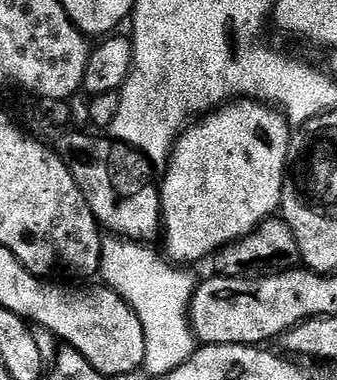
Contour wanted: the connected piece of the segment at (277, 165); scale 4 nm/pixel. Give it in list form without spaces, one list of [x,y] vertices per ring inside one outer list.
[[[232,100],[188,125],[171,149],[171,157],[162,171],[163,182],[159,192],[161,243],[172,263],[210,259],[230,242],[252,234],[266,218],[280,209],[292,133],[293,126],[286,114],[258,100]]]

